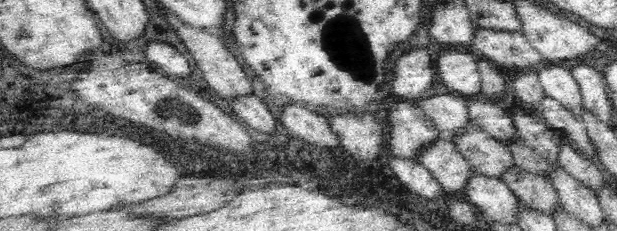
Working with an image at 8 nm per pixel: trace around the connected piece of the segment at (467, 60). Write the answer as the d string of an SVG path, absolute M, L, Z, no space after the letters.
M466 51L439 53L437 70L453 96L483 101L478 58Z

